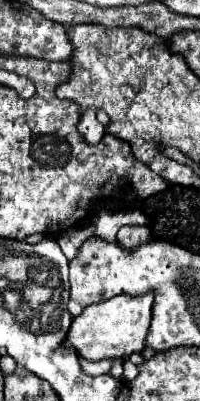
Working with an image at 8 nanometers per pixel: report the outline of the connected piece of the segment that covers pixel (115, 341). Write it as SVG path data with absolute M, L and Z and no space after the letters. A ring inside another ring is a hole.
M154 292L142 296L114 296L106 302L88 306L80 316L72 320L72 330L68 332L66 346L72 346L82 358L102 360L102 358L128 358L134 352L142 352L146 346L146 334L152 320Z

